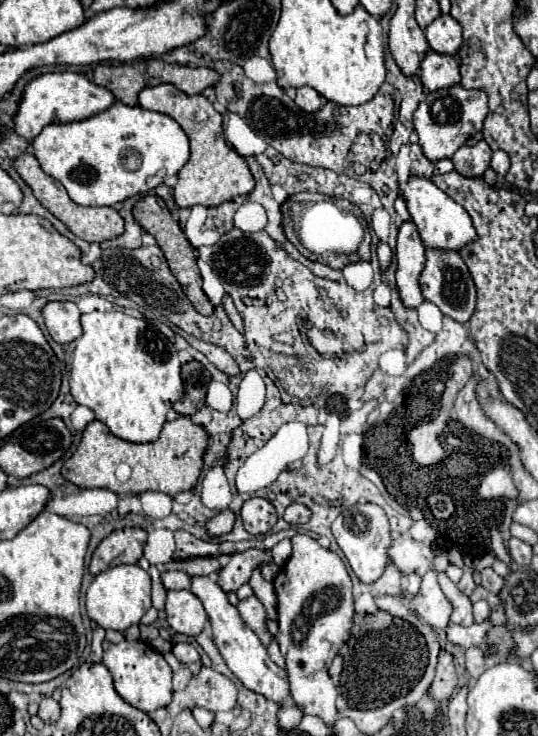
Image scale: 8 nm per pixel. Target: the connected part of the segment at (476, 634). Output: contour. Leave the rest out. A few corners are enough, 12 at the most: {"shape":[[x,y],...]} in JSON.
{"shape":[[486,619],[476,627],[448,625],[448,639],[468,649],[484,643]]}

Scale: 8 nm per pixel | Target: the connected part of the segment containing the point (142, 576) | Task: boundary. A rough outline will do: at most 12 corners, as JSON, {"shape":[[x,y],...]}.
{"shape":[[116,565],[94,577],[86,611],[126,631],[150,603],[150,575]]}

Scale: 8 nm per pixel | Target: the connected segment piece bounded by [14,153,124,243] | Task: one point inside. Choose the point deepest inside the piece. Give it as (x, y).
(98, 224)

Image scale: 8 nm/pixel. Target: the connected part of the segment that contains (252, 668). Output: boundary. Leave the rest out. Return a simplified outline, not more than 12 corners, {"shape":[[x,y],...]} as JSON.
{"shape":[[190,577],[228,669],[282,703],[288,675],[270,661],[220,585]]}

